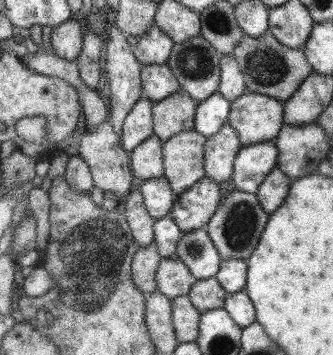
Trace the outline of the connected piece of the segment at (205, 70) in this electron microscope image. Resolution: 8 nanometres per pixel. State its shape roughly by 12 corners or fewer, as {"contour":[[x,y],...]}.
{"contour":[[201,35],[167,65],[199,104],[220,84],[222,53]]}

